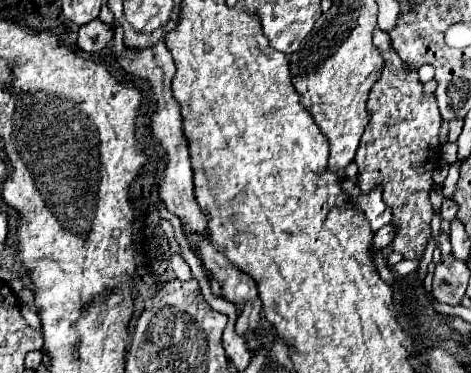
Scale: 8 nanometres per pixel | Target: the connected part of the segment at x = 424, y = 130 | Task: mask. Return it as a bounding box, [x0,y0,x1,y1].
[355,27,441,259]

